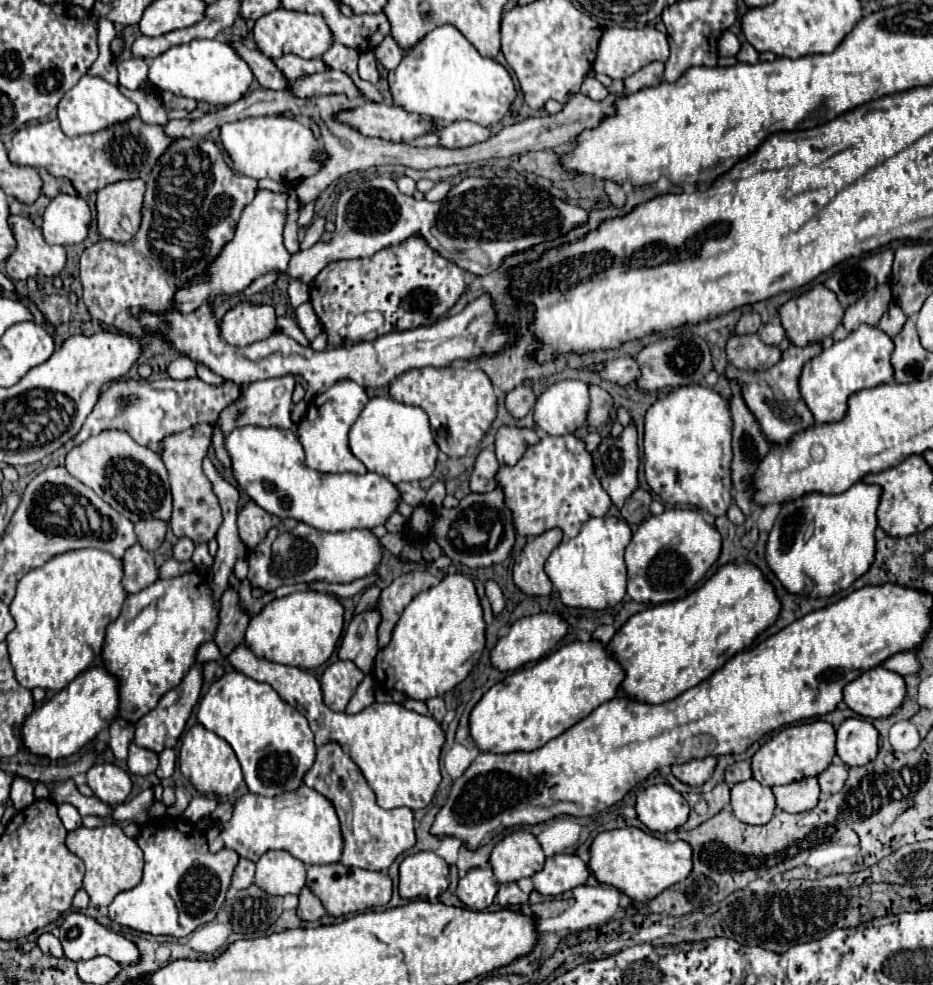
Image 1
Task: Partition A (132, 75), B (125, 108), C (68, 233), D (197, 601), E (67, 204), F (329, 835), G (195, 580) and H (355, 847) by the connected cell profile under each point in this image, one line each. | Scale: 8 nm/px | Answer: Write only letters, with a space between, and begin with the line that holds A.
A
B
C E
D G
F
H

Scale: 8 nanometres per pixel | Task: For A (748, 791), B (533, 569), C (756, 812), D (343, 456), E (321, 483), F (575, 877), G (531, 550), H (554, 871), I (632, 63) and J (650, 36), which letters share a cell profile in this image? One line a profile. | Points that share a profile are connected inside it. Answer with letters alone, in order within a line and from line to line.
A C
B G
D
E
F H
I J

